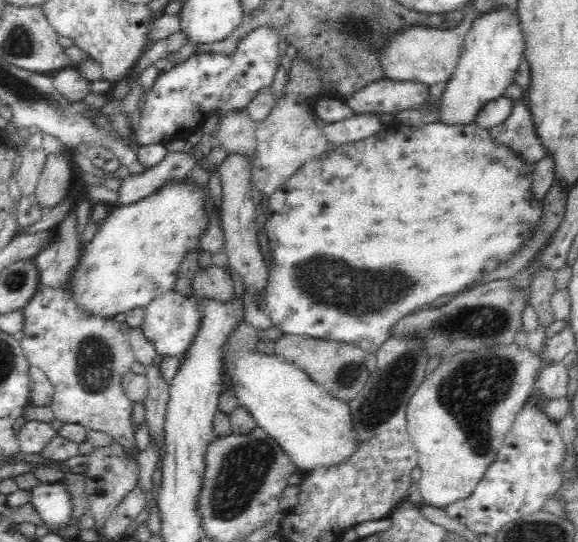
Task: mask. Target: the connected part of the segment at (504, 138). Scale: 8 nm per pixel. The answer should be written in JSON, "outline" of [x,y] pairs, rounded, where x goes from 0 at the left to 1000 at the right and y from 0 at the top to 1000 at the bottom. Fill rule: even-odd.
{"outline":[[[908,177],[886,185],[879,218],[846,236],[846,247],[862,264],[877,268],[894,288],[922,303],[946,282],[945,269],[929,247]]]}

